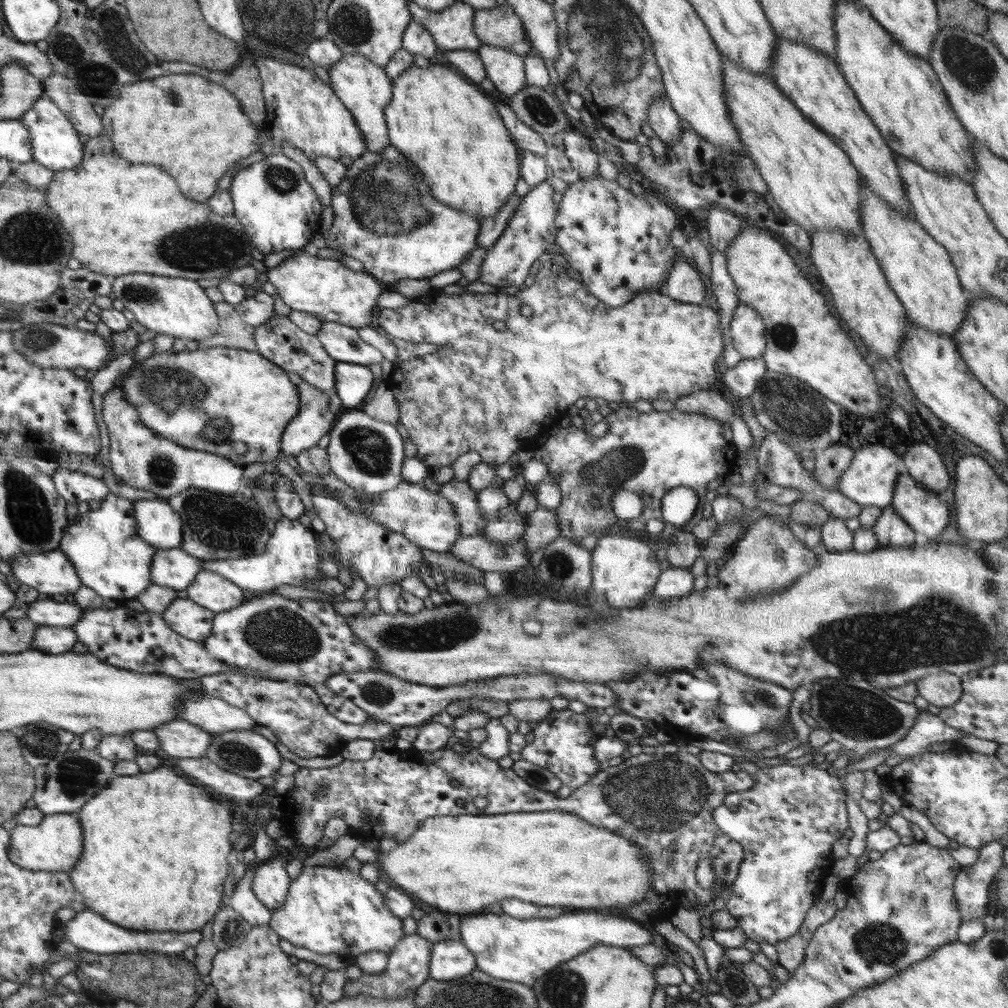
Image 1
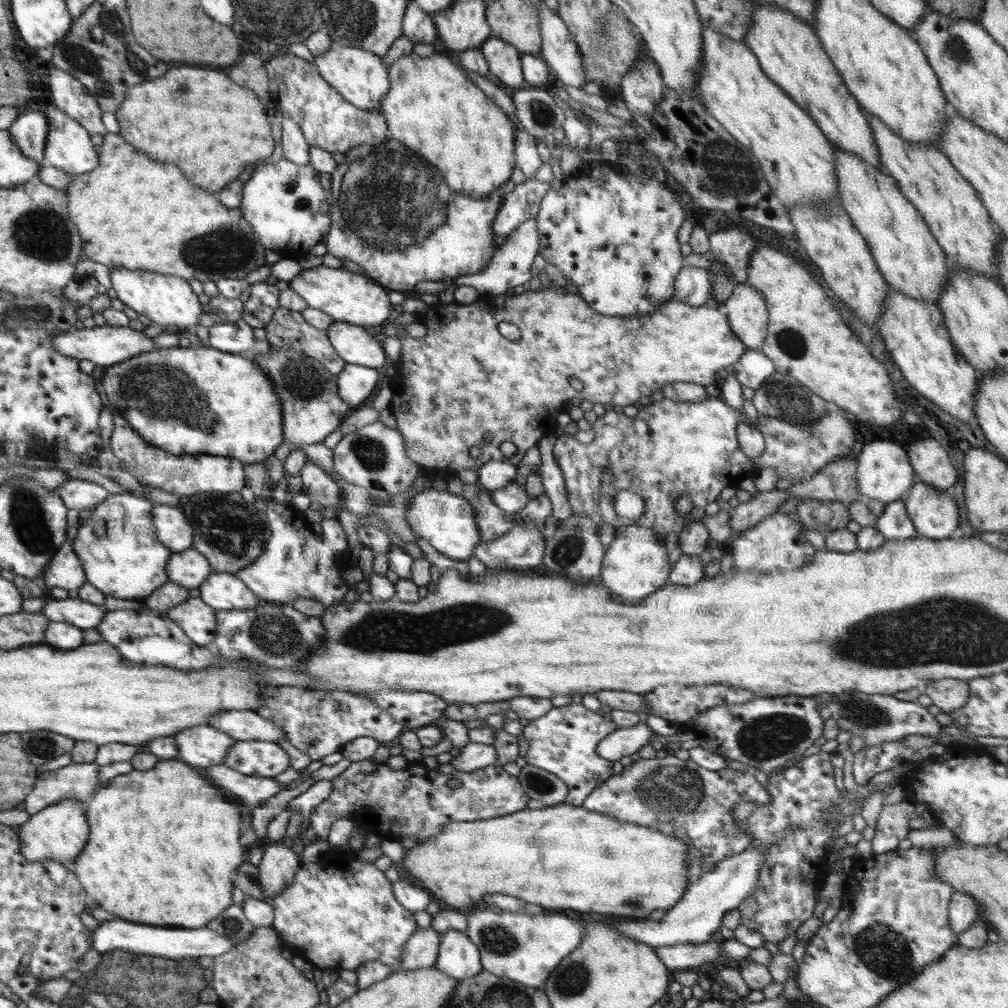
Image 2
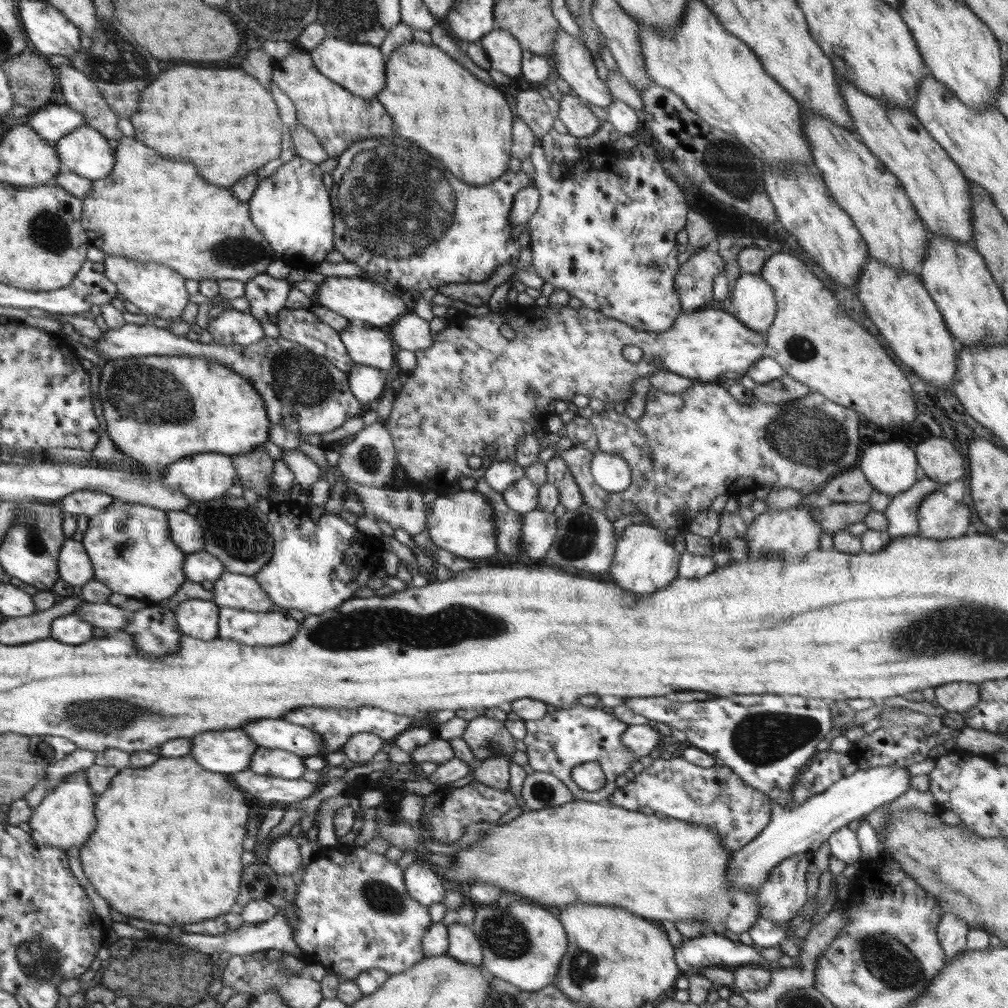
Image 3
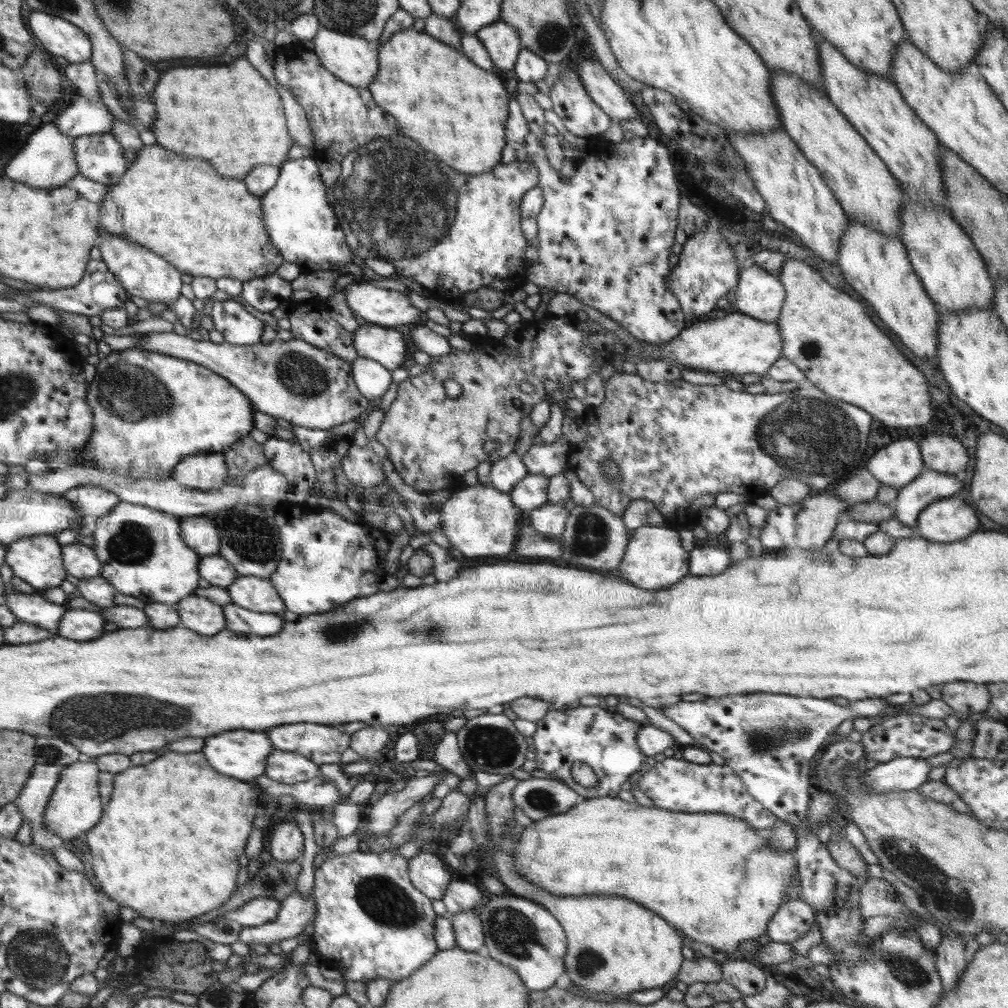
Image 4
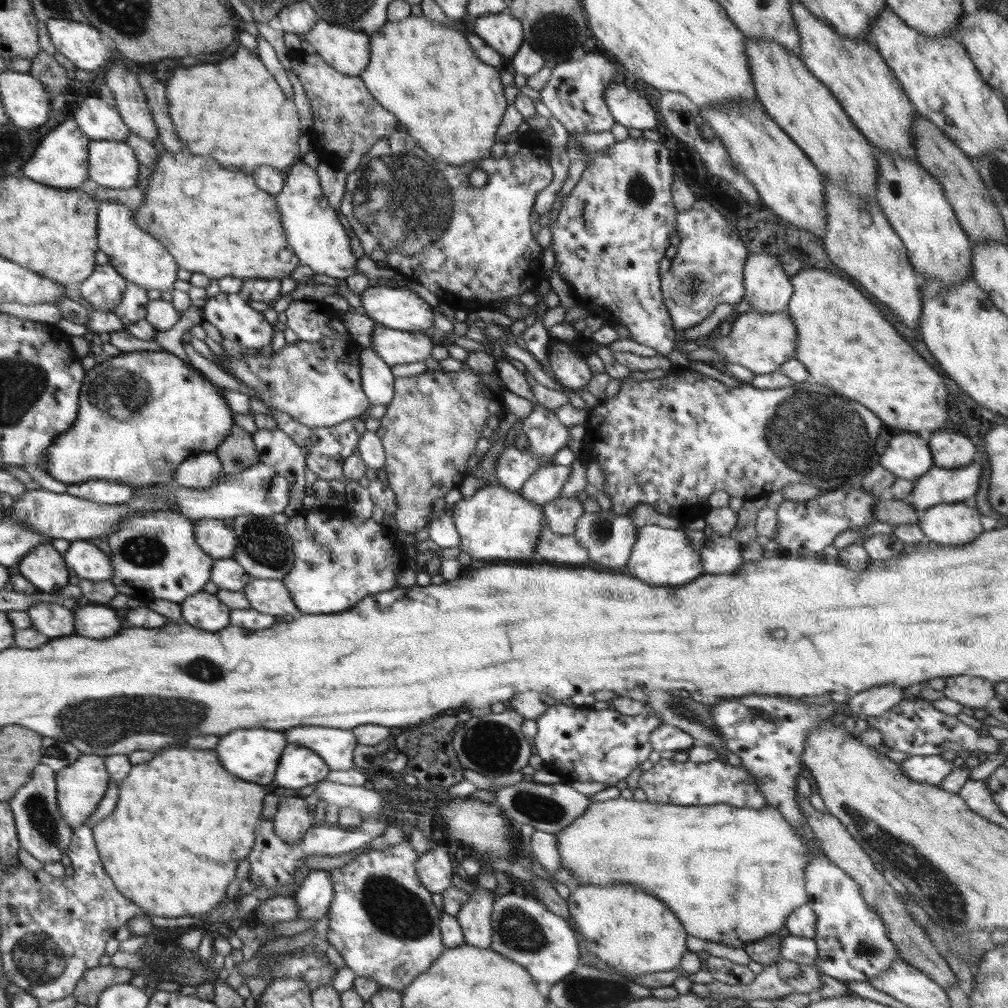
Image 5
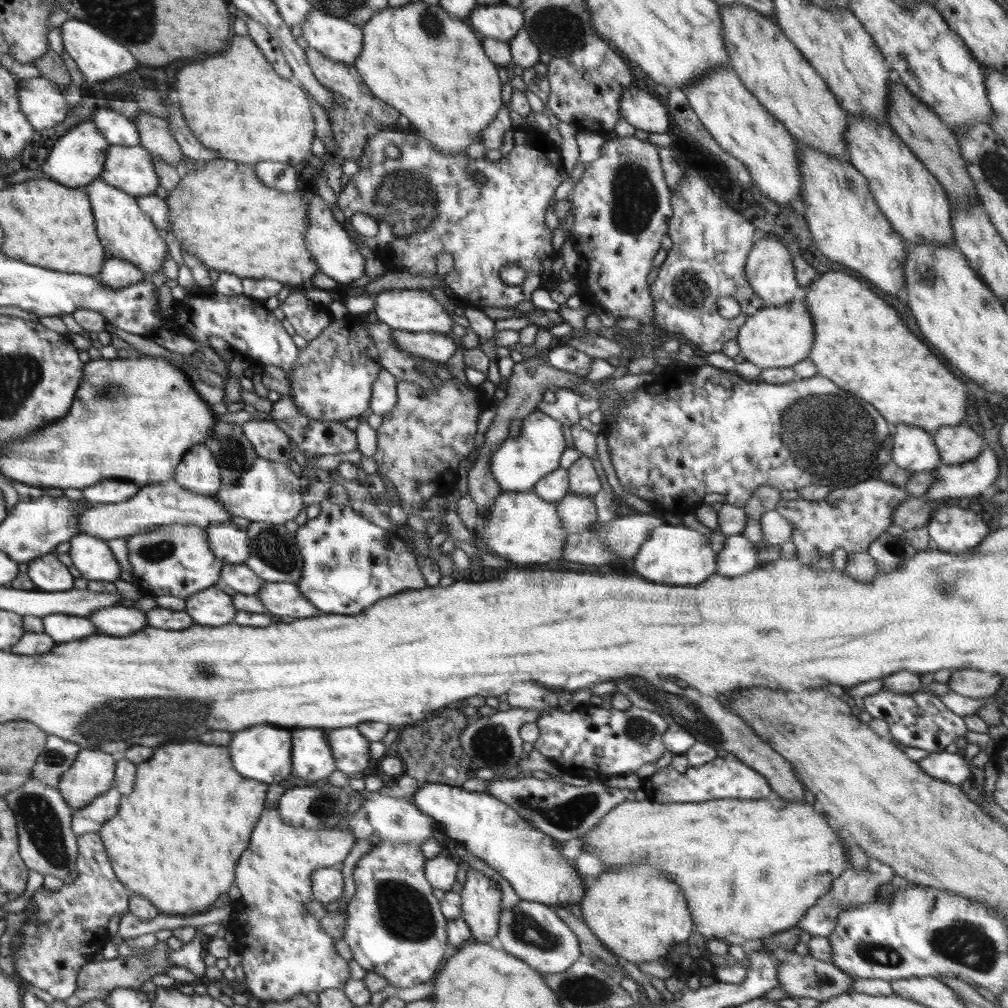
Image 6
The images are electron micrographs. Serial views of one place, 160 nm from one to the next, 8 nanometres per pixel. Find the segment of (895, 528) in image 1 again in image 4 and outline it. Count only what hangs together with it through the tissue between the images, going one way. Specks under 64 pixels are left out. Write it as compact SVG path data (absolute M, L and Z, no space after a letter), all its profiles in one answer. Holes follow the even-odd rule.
M926 468L913 482L899 489L898 496L892 504L895 509L893 518L913 528L911 537L918 538L919 512L933 500L960 496L960 488L963 487L964 481L960 482L956 476Z

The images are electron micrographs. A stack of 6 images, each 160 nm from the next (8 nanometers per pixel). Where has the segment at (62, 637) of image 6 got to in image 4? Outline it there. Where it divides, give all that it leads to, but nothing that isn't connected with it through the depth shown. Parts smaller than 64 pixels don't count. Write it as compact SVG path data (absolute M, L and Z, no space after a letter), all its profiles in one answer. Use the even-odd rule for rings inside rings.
M11 590L5 593L6 606L10 608L10 612L32 624L40 624L42 628L52 628L52 632L56 634L58 622L64 616L64 608L58 604L50 604L46 602L42 596L28 596L18 591Z

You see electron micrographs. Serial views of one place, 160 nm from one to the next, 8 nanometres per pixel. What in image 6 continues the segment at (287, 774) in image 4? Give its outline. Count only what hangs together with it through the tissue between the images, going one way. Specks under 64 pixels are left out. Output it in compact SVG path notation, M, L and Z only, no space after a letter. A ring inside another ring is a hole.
M301 728L294 733L294 758L292 774L306 780L307 784L328 778L335 767L334 753L330 740L327 740L328 728Z

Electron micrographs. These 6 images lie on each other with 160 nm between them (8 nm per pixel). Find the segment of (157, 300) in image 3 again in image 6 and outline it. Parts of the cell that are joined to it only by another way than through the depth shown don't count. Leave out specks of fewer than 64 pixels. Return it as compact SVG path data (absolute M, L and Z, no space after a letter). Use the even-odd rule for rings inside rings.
M100 178L94 179L86 185L90 196L91 207L94 209L95 224L99 229L99 239L108 254L114 258L121 258L135 264L143 272L145 281L152 280L152 274L162 270L162 262L168 254L160 232L156 230L151 217L139 207L138 201L131 193L123 189L114 188Z

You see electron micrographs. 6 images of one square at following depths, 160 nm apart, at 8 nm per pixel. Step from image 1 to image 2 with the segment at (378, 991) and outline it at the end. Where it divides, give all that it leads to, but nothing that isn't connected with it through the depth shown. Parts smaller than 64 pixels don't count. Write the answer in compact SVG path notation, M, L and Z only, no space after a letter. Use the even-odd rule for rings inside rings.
M432 927L416 931L404 948L402 963L396 970L411 971L432 967L438 962L442 940L443 934Z

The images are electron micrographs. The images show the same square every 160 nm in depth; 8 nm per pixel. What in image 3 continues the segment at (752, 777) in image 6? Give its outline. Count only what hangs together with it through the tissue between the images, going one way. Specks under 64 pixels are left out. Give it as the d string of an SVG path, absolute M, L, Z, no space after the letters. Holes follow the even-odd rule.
M682 756L668 760L656 759L652 765L639 774L635 774L634 780L628 781L624 787L616 787L605 802L634 812L639 812L640 807L648 807L654 811L654 814L660 813L672 819L706 825L718 833L720 841L723 841L722 847L732 853L755 840L756 836L759 836L770 823L772 811L770 801L763 792L757 791L753 786L748 786L730 767L716 764L712 768L702 768L702 766L688 762Z

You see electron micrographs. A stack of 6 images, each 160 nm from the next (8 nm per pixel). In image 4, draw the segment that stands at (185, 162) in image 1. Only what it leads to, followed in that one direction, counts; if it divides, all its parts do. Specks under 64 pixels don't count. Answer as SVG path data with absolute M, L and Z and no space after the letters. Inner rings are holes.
M242 58L236 60L232 66L212 64L212 68L190 66L168 70L154 90L158 116L155 123L146 129L154 134L156 143L162 148L188 157L204 158L220 176L226 178L244 179L259 165L282 166L294 141L286 132L286 118L279 92L268 84L254 66L251 61Z

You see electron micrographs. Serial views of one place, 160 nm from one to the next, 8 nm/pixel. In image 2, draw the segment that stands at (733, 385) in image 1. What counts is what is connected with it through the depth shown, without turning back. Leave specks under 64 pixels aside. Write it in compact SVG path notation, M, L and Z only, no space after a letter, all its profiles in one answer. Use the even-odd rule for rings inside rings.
M748 349L746 354L729 369L730 379L735 386L757 389L766 378L777 374L774 364L761 350Z

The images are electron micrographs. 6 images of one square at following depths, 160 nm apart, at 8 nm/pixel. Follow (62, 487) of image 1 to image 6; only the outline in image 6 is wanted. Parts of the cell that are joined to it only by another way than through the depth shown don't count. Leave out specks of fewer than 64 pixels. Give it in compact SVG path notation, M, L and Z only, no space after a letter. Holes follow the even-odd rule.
M105 479L81 491L83 498L90 503L116 504L131 499L140 489L135 482Z

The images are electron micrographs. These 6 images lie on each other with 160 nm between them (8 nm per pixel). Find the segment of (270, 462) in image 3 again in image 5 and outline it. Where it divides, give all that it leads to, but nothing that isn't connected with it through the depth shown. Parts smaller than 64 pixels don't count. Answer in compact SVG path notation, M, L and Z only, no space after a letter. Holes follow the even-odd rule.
M233 424L231 434L219 444L216 454L223 462L226 477L235 476L240 472L254 467L258 460L258 449L252 434L244 431L243 426Z

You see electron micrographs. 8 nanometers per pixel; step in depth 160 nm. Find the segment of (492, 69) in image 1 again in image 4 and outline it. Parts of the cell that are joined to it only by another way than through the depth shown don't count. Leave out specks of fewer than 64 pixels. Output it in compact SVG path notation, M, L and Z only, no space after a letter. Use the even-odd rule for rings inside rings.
M498 20L483 26L475 35L481 40L484 48L487 48L494 66L500 71L515 68L515 62L522 49L517 28Z

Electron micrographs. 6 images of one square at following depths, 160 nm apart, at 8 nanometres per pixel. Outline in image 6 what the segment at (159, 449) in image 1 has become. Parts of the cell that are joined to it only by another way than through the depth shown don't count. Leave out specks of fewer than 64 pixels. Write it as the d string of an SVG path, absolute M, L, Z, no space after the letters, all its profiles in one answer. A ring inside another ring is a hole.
M197 444L186 452L183 462L175 469L175 477L173 478L178 484L190 492L200 493L202 495L212 495L222 487L223 480L220 480L220 472L218 464L216 464L216 456L210 454L210 450L205 444Z

